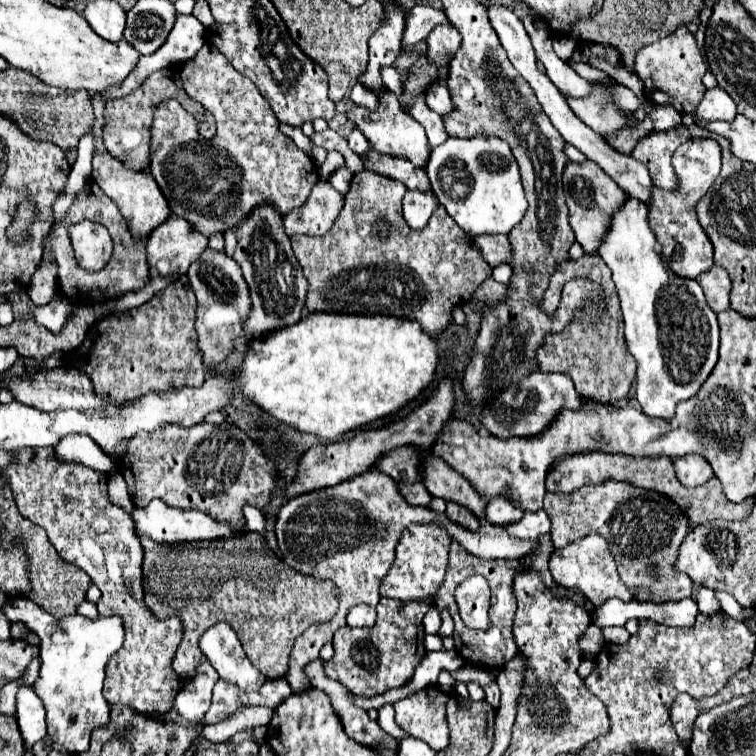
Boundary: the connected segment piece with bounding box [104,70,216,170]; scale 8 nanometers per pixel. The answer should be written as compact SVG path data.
M164 70L164 74L154 72L144 80L144 84L136 92L110 100L110 102L106 102L106 108L104 108L104 146L126 168L146 170L150 166L150 126L154 120L154 110L166 98L176 98L184 106L184 110L188 110L192 114L198 114L198 112L204 114L204 120L200 122L200 130L198 130L200 136L212 138L216 134L216 122L214 122L212 114L210 112L206 114L204 110L200 110L202 106L198 106L198 102L194 102L184 92L182 80L176 76L176 72L172 72L172 70Z

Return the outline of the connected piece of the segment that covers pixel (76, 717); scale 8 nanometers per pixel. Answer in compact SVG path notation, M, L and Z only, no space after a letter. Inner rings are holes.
M26 598L6 600L2 610L10 622L26 624L42 640L42 664L32 688L46 708L48 736L52 738L54 748L68 754L86 752L90 732L98 726L106 726L110 720L110 706L102 696L102 682L108 658L122 646L124 640L122 618L100 616L98 620L88 620L84 616L72 614L58 620Z

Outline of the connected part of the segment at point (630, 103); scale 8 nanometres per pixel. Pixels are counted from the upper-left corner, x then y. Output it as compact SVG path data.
M616 84L616 88L614 88L612 94L614 94L614 100L620 104L620 108L622 110L628 110L632 114L644 106L644 98L638 98L632 90L628 90L624 86L618 86Z

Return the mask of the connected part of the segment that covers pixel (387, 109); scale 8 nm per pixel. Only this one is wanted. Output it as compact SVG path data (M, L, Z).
M392 92L384 94L384 98L380 100L380 106L378 106L376 112L352 106L346 112L346 118L348 118L350 124L354 124L354 128L362 130L362 134L368 138L370 146L374 150L378 150L380 154L404 156L404 158L408 158L418 168L426 166L426 160L428 160L428 154L430 154L430 144L428 144L426 132L424 132L424 128L414 118L410 118L406 112L402 112L402 108L398 104L398 98Z

